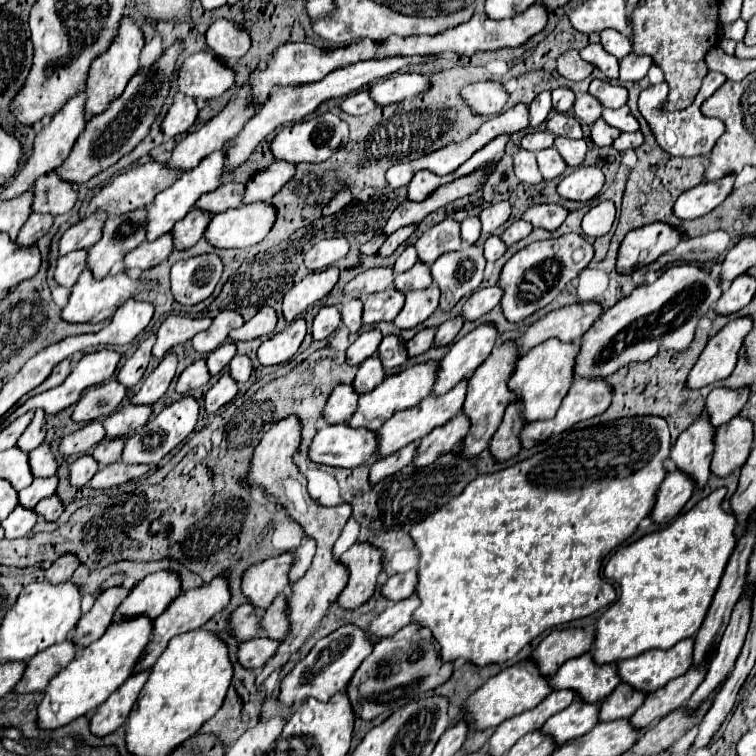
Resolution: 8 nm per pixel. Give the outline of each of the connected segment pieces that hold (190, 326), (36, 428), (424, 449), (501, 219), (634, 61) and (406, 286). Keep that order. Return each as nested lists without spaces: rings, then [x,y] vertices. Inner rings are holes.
[[[177,314],[167,316],[157,330],[157,342],[153,346],[153,356],[159,356],[159,358],[165,356],[169,352],[169,348],[187,342],[197,332],[205,330],[207,324],[211,324],[211,318],[207,318],[207,316],[203,316],[203,318],[177,316]]]
[[[35,410],[35,416],[33,416],[31,424],[27,426],[25,434],[19,438],[17,446],[19,446],[21,450],[31,452],[31,450],[37,448],[43,440],[45,440],[45,412],[43,412],[43,410]]]
[[[463,412],[457,414],[455,418],[451,418],[447,424],[437,426],[431,434],[427,434],[427,438],[423,438],[419,442],[413,464],[415,466],[429,466],[441,454],[451,452],[467,436],[469,428],[471,428],[471,422],[467,420],[467,416]]]
[[[497,202],[487,206],[481,214],[481,224],[483,224],[483,232],[495,232],[501,224],[507,222],[507,218],[511,216],[511,204],[509,202]]]
[[[631,52],[621,60],[619,80],[621,82],[639,82],[647,74],[651,64],[653,64],[653,60],[649,56],[639,56],[639,54]]]
[[[417,260],[417,264],[411,270],[395,276],[395,288],[397,290],[405,290],[405,292],[429,288],[431,282],[433,282],[431,268],[425,262],[421,262],[421,260]]]

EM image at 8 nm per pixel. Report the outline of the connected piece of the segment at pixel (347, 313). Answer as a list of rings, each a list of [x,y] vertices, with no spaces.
[[[357,298],[345,300],[343,304],[339,304],[341,316],[343,316],[343,324],[349,328],[349,332],[359,332],[363,326],[361,314],[363,314],[363,302]]]

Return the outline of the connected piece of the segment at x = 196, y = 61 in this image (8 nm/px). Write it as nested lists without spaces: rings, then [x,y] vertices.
[[[211,50],[189,56],[179,70],[179,92],[197,100],[219,98],[235,82],[235,70],[223,64]]]

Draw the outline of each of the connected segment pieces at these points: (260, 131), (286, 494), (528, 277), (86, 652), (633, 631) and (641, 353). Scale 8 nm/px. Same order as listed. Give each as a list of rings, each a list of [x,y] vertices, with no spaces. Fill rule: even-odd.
[[[393,56],[393,58],[383,58],[383,60],[367,60],[367,62],[357,62],[357,64],[351,64],[351,66],[345,66],[345,68],[339,68],[339,70],[333,70],[331,74],[327,74],[323,80],[319,82],[311,82],[311,84],[301,84],[301,86],[287,86],[287,88],[273,88],[269,100],[259,108],[259,112],[245,124],[245,128],[237,134],[237,138],[233,140],[231,148],[229,148],[229,158],[227,158],[227,164],[229,168],[235,168],[239,164],[243,164],[249,154],[257,148],[257,144],[261,140],[265,140],[267,134],[271,134],[273,130],[281,128],[281,126],[287,126],[291,122],[299,122],[303,120],[307,114],[315,112],[319,104],[323,104],[325,100],[331,100],[331,98],[345,98],[349,96],[351,92],[357,92],[361,90],[363,86],[375,82],[375,80],[381,80],[385,78],[387,74],[393,74],[393,72],[399,72],[403,66],[407,64],[415,64],[415,62],[423,62],[425,58],[421,56],[411,56],[411,58],[401,58],[401,56]]]
[[[287,416],[275,422],[255,448],[253,466],[247,476],[247,482],[265,486],[267,494],[273,494],[287,508],[291,518],[303,526],[305,534],[317,540],[319,562],[331,562],[333,544],[337,542],[345,522],[351,516],[351,504],[343,502],[337,506],[321,506],[307,494],[307,478],[299,472],[299,466],[295,464],[295,454],[299,452],[299,444],[301,444],[301,420],[297,416]]]
[[[563,234],[559,238],[549,238],[549,240],[539,240],[527,244],[523,250],[513,254],[507,264],[503,266],[499,284],[505,290],[501,308],[503,314],[509,322],[519,322],[533,314],[535,310],[547,306],[553,298],[559,296],[559,292],[565,288],[565,284],[573,278],[579,276],[583,268],[593,258],[593,246],[587,238],[581,234]]]
[[[145,616],[113,622],[101,636],[101,640],[79,650],[75,660],[69,666],[65,666],[45,688],[45,698],[39,704],[39,726],[53,730],[57,726],[69,724],[71,720],[83,714],[91,714],[97,706],[101,706],[133,674],[153,634],[153,624],[155,622]]]
[[[725,486],[717,488],[715,492],[699,500],[689,512],[675,518],[675,522],[669,522],[667,526],[641,536],[637,542],[619,548],[609,558],[605,566],[605,576],[621,586],[621,594],[617,602],[613,602],[597,620],[597,640],[593,644],[595,652],[591,648],[591,654],[599,664],[635,658],[651,648],[671,648],[679,640],[697,634],[711,606],[711,598],[715,596],[715,590],[721,582],[729,556],[733,554],[737,544],[737,536],[735,536],[737,518],[731,510],[721,508],[725,496],[727,496],[727,488]]]
[[[679,264],[667,268],[655,282],[637,286],[629,296],[609,308],[581,338],[577,376],[607,378],[617,368],[631,362],[645,362],[659,350],[687,350],[695,338],[701,316],[721,296],[721,280],[695,264]]]

